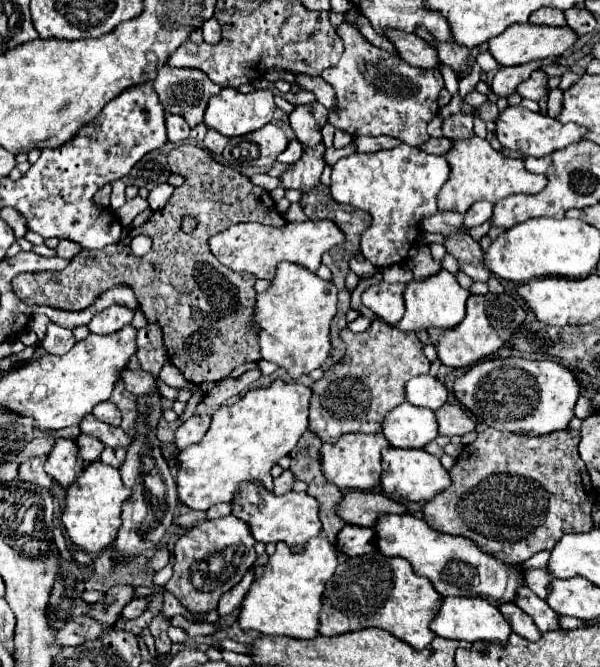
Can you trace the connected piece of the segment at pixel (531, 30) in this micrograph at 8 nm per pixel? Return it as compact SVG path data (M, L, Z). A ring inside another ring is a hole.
M512 24L500 36L496 36L488 42L488 50L498 60L498 64L516 66L516 64L526 64L526 62L532 62L532 60L558 58L568 48L572 48L578 38L580 36L568 26L558 28L558 26L536 26L536 24Z

